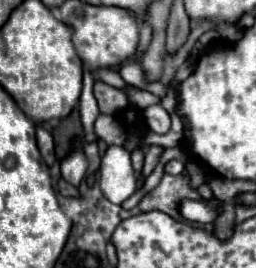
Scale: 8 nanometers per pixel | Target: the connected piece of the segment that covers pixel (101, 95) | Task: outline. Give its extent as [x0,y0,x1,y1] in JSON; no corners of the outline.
[94,81,128,115]

